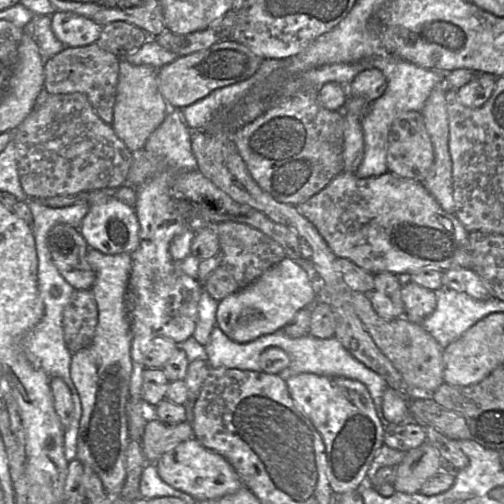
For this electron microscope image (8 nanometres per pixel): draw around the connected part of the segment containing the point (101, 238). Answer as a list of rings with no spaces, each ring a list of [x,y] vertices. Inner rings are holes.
[[[114,197],[90,205],[90,209],[83,218],[78,230],[89,248],[93,248],[105,255],[133,254],[139,245],[139,222],[134,208]]]

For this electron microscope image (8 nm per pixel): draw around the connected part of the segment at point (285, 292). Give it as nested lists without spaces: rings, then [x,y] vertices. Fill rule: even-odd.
[[[284,258],[247,287],[219,301],[216,325],[237,343],[248,343],[283,329],[298,311],[317,301],[312,275],[292,259]]]

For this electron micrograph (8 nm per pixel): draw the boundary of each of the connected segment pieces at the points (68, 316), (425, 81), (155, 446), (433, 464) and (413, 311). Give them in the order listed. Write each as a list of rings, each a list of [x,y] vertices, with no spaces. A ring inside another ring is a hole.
[[[74,290],[62,319],[64,341],[72,354],[92,342],[97,323],[98,309],[91,290]]]
[[[395,55],[372,57],[363,61],[363,63],[366,64],[366,68],[379,69],[387,81],[384,93],[372,101],[360,117],[364,137],[364,155],[355,174],[358,178],[369,178],[382,175],[388,171],[387,140],[390,127],[396,116],[406,111],[421,112],[433,88],[442,81],[445,82],[445,74],[419,67]]]
[[[156,417],[151,419],[142,437],[142,448],[147,462],[155,464],[163,454],[193,437],[194,430],[189,421],[167,425]]]
[[[428,441],[407,452],[397,466],[393,487],[397,492],[419,493],[423,484],[440,470],[441,456]]]
[[[403,278],[401,287],[401,299],[405,307],[404,318],[412,323],[421,324],[436,309],[437,292],[405,279]]]

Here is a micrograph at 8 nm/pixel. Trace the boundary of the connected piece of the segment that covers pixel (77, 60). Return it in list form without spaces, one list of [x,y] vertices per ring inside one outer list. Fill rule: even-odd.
[[[97,43],[65,47],[44,63],[44,89],[49,95],[82,93],[106,124],[113,121],[113,108],[119,76],[119,57],[102,49]]]

